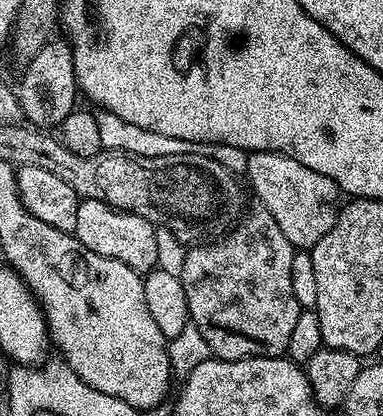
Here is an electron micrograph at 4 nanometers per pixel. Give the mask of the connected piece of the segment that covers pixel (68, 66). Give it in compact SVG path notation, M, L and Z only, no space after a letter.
M52 38L43 45L33 60L26 62L25 69L28 70L17 84L16 92L22 116L25 119L27 117L30 120L28 122L36 128L58 128L66 115L76 108L75 97L78 98L79 95L71 46L62 38Z

